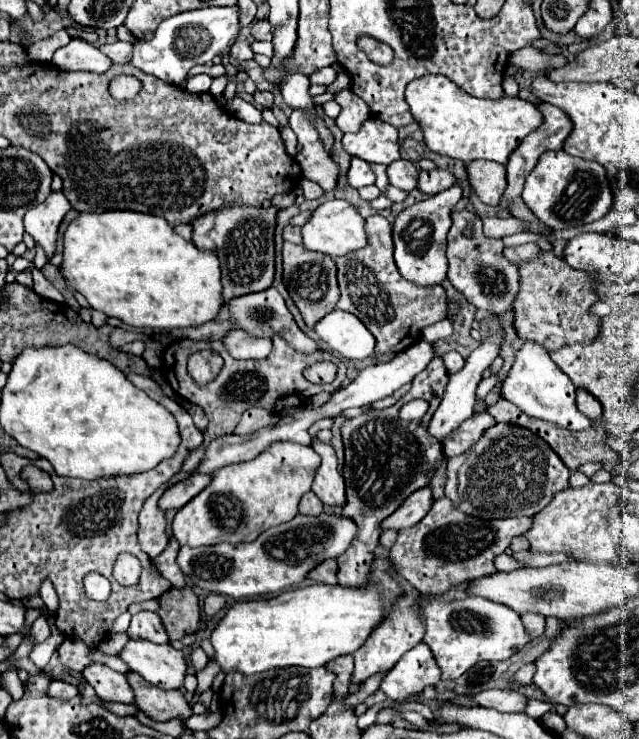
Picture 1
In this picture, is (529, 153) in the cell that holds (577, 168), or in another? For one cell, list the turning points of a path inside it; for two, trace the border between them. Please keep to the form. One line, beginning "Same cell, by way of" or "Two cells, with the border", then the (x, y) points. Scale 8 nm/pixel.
Two cells, with the border (522, 196), (525, 181), (529, 173), (537, 166), (541, 155), (544, 155), (547, 151), (563, 150)

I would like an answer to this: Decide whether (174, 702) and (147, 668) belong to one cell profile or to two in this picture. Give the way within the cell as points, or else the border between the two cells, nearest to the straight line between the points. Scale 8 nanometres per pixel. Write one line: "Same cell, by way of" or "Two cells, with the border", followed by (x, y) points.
Two cells, with the border (130, 672), (138, 673), (145, 681), (161, 689), (167, 691), (180, 690)

